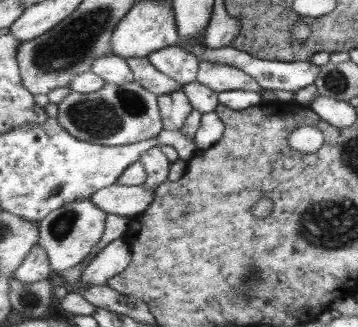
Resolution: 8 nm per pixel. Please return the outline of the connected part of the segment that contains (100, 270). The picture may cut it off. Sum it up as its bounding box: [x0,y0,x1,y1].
[81,237,132,287]

